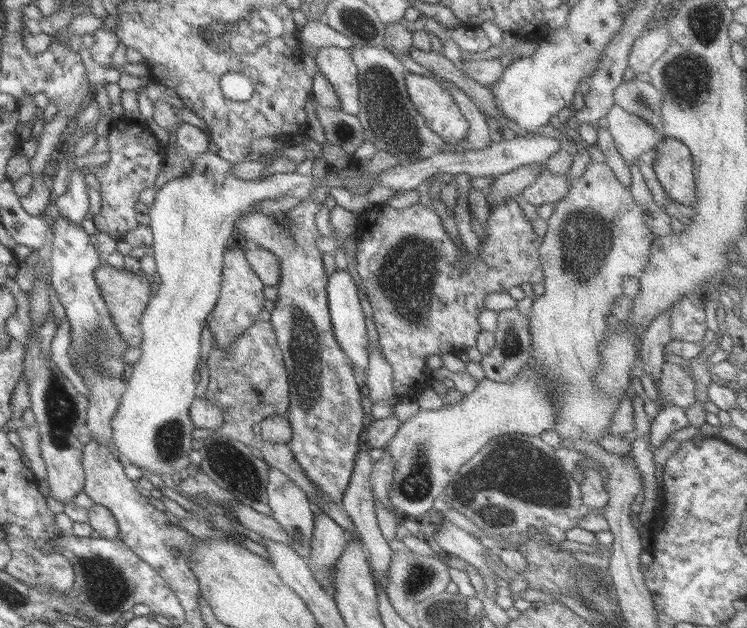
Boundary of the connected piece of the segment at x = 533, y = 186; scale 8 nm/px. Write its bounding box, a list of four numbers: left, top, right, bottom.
[521,167,571,207]

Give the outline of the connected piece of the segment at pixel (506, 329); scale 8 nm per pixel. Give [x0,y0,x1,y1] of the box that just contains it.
[479,307,531,381]

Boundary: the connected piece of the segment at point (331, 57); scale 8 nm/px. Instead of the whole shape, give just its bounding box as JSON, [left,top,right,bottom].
[314,47,359,116]

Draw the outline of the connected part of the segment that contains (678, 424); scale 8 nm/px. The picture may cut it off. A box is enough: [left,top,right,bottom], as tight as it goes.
[649,401,685,449]

